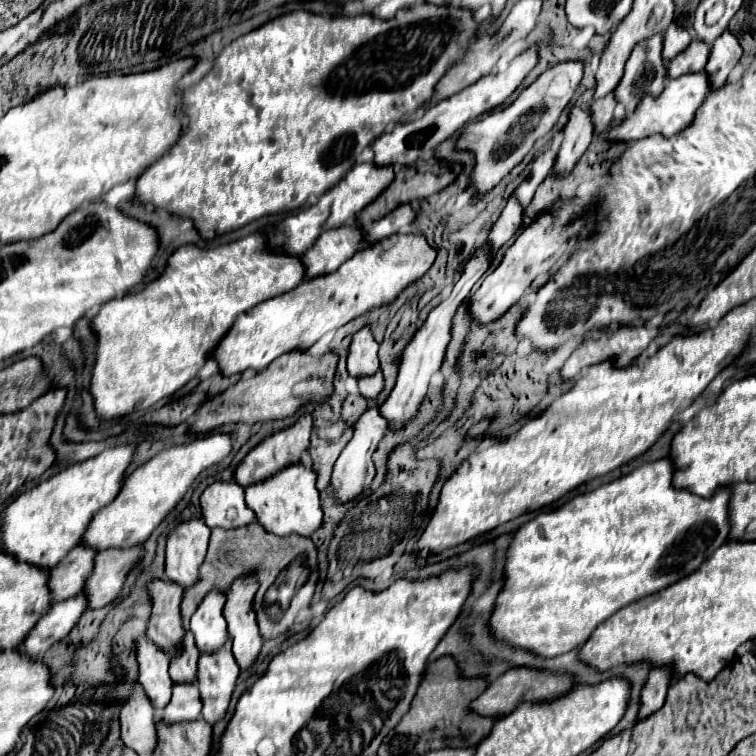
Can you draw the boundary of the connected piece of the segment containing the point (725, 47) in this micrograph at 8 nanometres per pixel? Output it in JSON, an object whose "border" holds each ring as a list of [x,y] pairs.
{"border":[[[729,29],[713,43],[711,47],[711,55],[707,61],[705,71],[711,77],[711,87],[721,87],[727,81],[727,75],[731,73],[731,69],[739,63],[743,55],[743,47],[737,39],[737,35],[733,35]]]}

